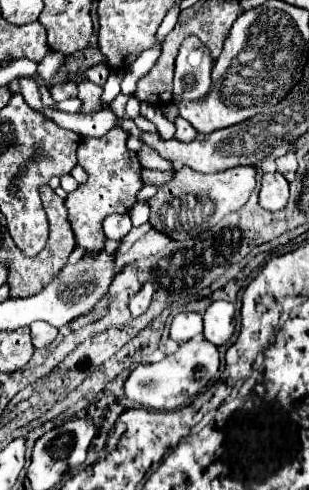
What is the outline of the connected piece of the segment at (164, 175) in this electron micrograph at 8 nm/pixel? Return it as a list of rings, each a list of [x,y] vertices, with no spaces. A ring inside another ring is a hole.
[[[143,168],[143,172],[141,172],[141,180],[143,180],[143,184],[163,186],[163,184],[167,184],[167,182],[173,178],[173,174],[175,174],[175,170],[161,172],[161,170],[147,170],[147,168]]]

